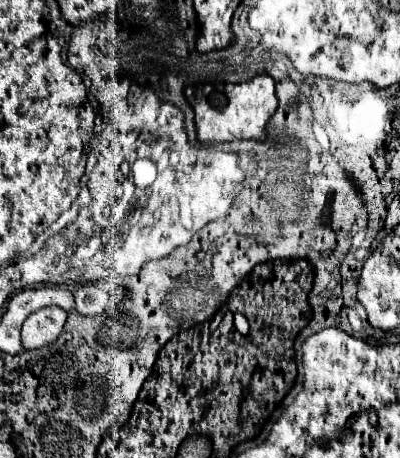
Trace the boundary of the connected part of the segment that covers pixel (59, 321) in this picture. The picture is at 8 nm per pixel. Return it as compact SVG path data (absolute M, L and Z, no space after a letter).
M49 306L37 312L31 312L27 316L27 320L21 326L23 350L33 350L33 348L39 348L57 340L65 318L63 318L63 312L55 314L55 310L61 310L61 308Z

